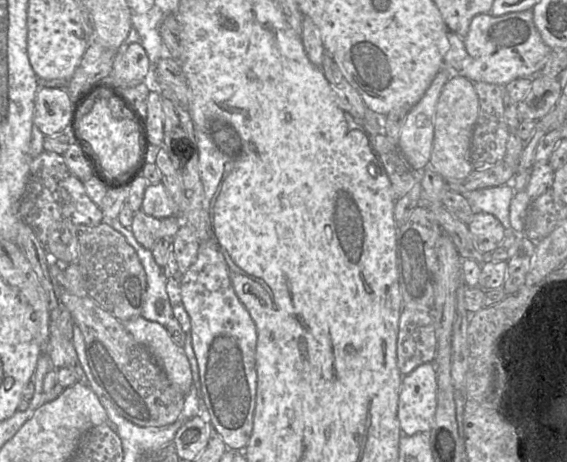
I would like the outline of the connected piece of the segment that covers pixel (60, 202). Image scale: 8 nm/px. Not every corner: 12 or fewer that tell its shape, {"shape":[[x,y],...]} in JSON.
{"shape":[[63,155],[31,161],[20,219],[53,261],[103,222]]}

